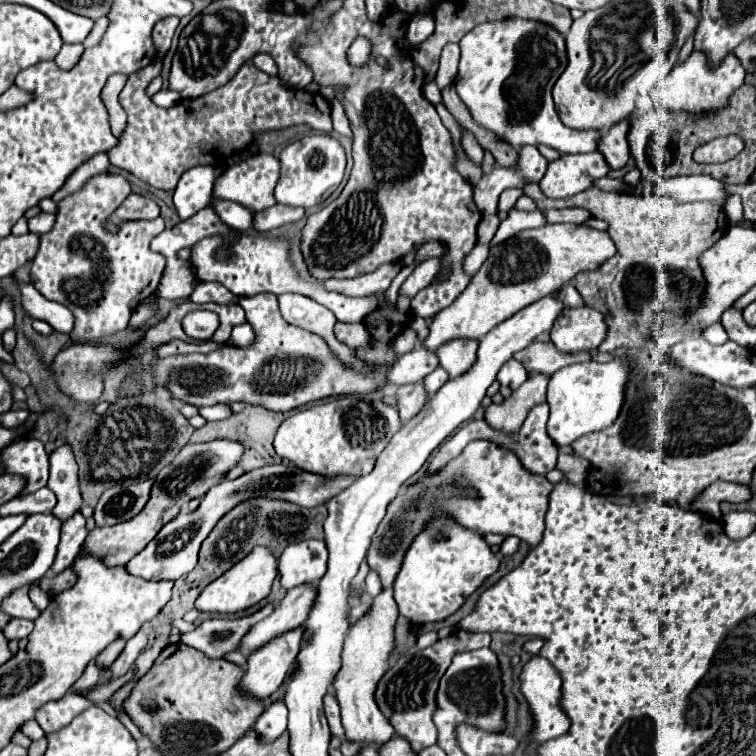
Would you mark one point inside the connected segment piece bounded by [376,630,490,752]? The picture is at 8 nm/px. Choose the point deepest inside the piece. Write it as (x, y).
(406, 694)

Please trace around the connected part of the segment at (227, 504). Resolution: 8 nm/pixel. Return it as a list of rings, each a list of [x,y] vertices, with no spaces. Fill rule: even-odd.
[[[286,464],[262,466],[256,470],[244,472],[236,480],[224,480],[224,482],[212,486],[212,490],[208,490],[202,504],[194,512],[180,512],[174,520],[164,524],[164,528],[156,534],[156,538],[128,562],[128,570],[146,580],[154,580],[154,578],[178,580],[180,576],[184,576],[186,572],[190,572],[196,566],[200,544],[204,542],[204,538],[208,538],[208,534],[212,532],[216,522],[224,514],[228,514],[228,510],[236,508],[240,502],[254,498],[254,496],[262,496],[262,498],[272,498],[272,500],[294,502],[304,508],[316,508],[316,506],[324,504],[328,498],[334,498],[336,494],[340,494],[340,490],[346,490],[354,480],[356,478],[348,478],[348,476],[324,478],[324,476],[318,476],[318,474],[312,474],[306,470],[298,470],[296,466],[286,466]]]

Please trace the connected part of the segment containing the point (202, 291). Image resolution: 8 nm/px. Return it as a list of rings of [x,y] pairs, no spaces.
[[[200,282],[192,294],[192,302],[216,302],[216,304],[234,304],[236,296],[228,292],[228,288],[216,284],[216,282]]]

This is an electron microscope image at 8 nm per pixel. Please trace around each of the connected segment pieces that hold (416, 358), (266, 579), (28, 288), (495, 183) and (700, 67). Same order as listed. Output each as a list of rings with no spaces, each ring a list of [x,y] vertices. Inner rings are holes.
[[[426,348],[410,350],[396,360],[396,364],[386,372],[386,384],[390,388],[398,388],[404,384],[416,384],[424,376],[428,376],[434,368],[438,368],[438,358],[434,352]]]
[[[256,546],[244,560],[240,560],[226,574],[222,574],[214,582],[210,582],[206,590],[202,590],[202,594],[196,600],[196,610],[208,612],[208,614],[214,614],[214,612],[234,614],[234,612],[248,610],[270,594],[276,574],[278,574],[278,564],[276,564],[276,558],[272,556],[272,552],[262,546]]]
[[[12,276],[12,280],[16,282],[20,296],[22,296],[22,304],[28,310],[28,314],[36,320],[44,320],[48,322],[54,330],[58,332],[70,332],[74,326],[74,316],[68,308],[64,308],[58,302],[46,300],[30,282],[20,282],[16,276]]]
[[[524,146],[518,152],[518,162],[514,168],[496,167],[490,174],[484,174],[482,180],[474,186],[474,200],[482,214],[494,214],[502,190],[520,188],[532,182],[540,182],[546,174],[548,160],[534,146]]]
[[[692,50],[690,56],[684,62],[678,62],[668,74],[668,98],[664,98],[664,106],[668,110],[688,110],[692,114],[716,112],[728,104],[730,94],[744,84],[744,78],[746,70],[744,66],[740,66],[740,60],[732,52],[728,52],[716,68],[710,68],[704,50]]]

